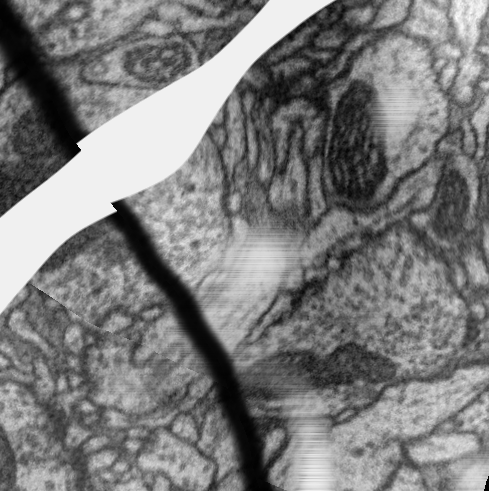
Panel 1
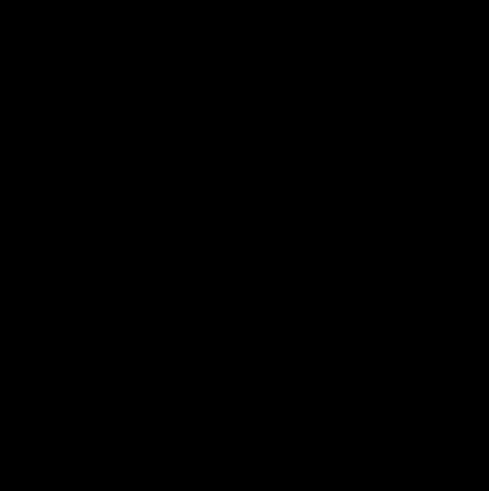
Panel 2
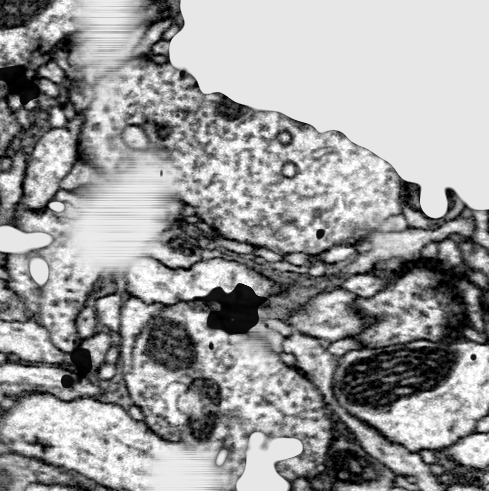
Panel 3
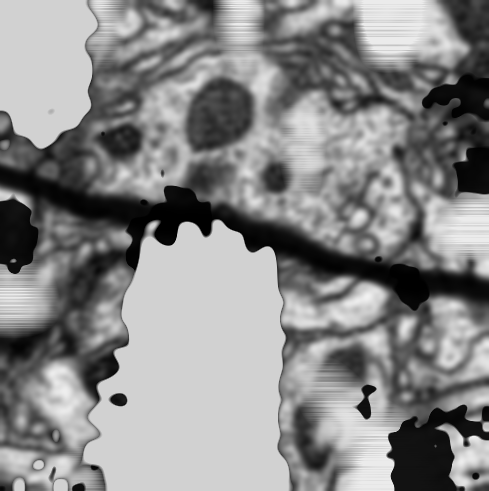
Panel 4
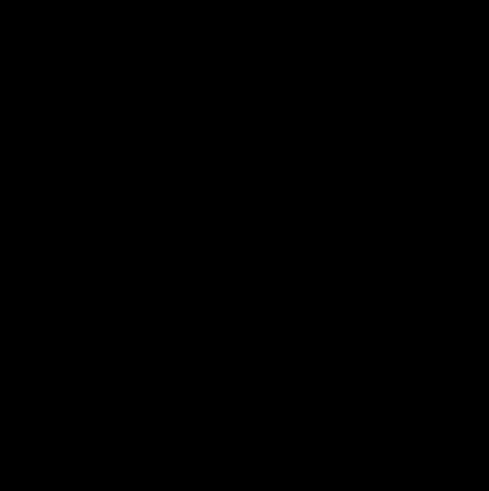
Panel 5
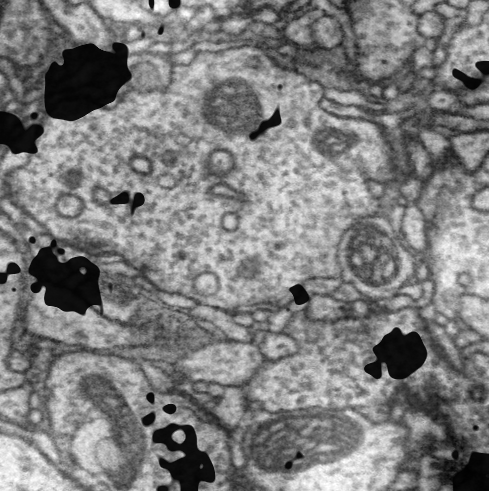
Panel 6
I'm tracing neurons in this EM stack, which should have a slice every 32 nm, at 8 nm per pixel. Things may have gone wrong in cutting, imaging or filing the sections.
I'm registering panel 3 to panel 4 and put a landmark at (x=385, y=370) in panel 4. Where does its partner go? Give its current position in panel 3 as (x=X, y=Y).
(x=130, y=348)

